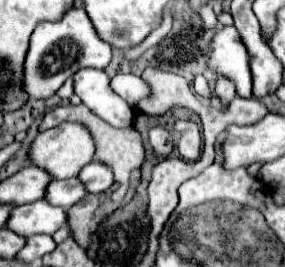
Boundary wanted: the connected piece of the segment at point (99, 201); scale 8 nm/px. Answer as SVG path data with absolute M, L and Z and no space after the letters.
M111 192L105 194L87 194L81 202L77 202L67 214L69 214L69 226L73 232L73 238L87 248L89 238L93 230L117 208L117 204L111 200Z

